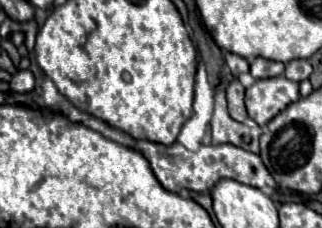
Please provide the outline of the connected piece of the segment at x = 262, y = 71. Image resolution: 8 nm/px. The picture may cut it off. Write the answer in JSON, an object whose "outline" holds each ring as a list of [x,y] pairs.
{"outline":[[[255,59],[251,63],[251,75],[255,79],[267,79],[267,77],[279,77],[283,75],[285,71],[285,65],[283,63],[277,63],[277,61],[269,61],[269,59]]]}

